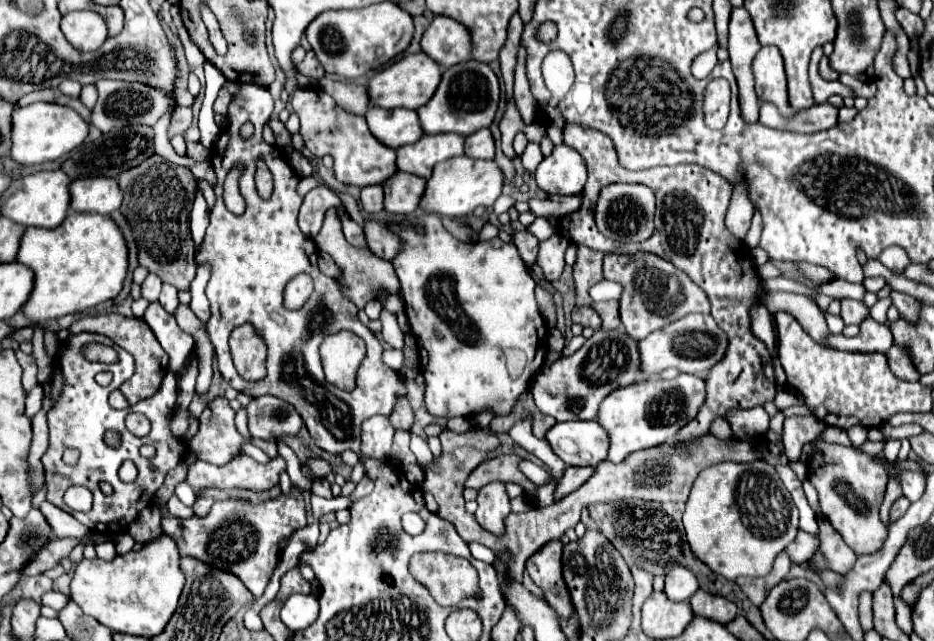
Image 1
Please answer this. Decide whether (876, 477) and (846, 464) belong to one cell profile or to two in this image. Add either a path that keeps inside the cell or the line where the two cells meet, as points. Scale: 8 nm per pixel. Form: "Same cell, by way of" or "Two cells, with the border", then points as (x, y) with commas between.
Same cell, by way of (861, 478)

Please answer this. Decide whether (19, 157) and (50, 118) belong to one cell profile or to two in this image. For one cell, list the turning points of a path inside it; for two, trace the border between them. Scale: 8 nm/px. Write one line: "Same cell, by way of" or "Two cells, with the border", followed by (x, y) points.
Same cell, by way of (37, 139)

